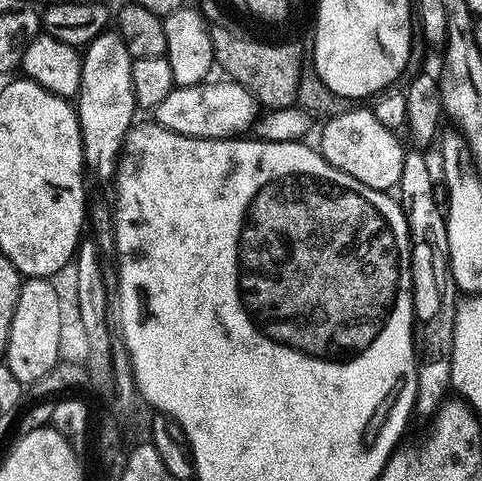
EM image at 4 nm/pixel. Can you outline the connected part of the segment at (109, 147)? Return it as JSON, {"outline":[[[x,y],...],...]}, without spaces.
{"outline":[[[116,32],[99,35],[83,50],[81,88],[77,91],[75,109],[81,124],[81,143],[85,149],[86,165],[91,168],[97,166],[97,174],[101,178],[114,177],[117,159],[125,144],[125,135],[135,122],[133,113],[139,110],[135,92],[131,88],[132,63],[125,42]]]}

